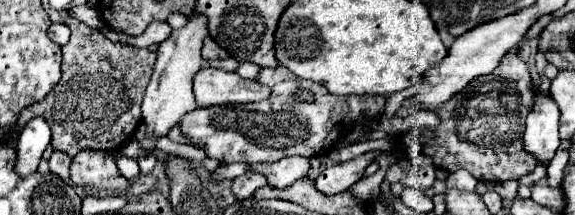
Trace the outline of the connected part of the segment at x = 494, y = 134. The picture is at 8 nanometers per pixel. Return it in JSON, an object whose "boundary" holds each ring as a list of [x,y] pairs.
{"boundary":[[[507,54],[497,70],[489,76],[481,76],[473,80],[465,90],[455,94],[447,104],[443,104],[437,114],[441,116],[441,124],[435,128],[435,140],[427,144],[427,152],[433,156],[435,164],[447,172],[455,170],[469,170],[477,180],[483,182],[505,182],[505,180],[519,180],[527,176],[537,166],[537,160],[531,154],[525,154],[521,146],[521,134],[525,132],[525,118],[533,108],[533,94],[529,86],[529,68],[517,54]]]}

